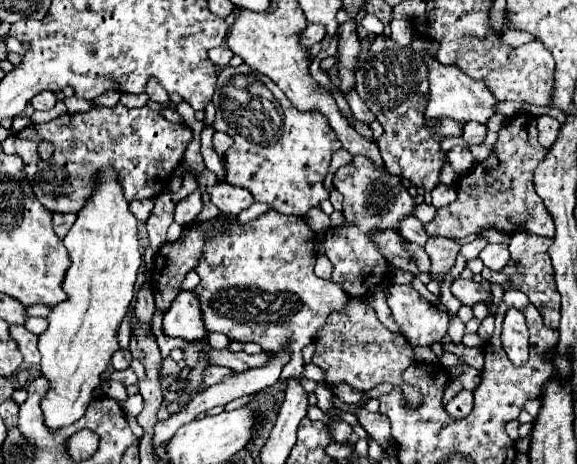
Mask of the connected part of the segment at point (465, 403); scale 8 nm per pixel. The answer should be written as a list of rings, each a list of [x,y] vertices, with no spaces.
[[[461,391],[461,393],[457,393],[457,395],[445,405],[445,411],[447,411],[451,417],[465,417],[471,409],[473,409],[473,393],[471,393],[471,391]]]

